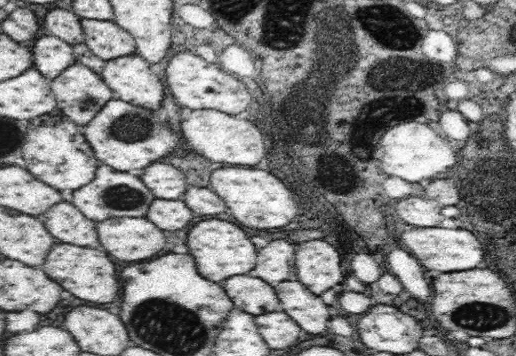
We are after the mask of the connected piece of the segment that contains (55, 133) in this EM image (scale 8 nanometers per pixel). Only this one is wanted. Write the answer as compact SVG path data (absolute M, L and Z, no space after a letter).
M60 110L38 116L30 122L26 132L26 142L22 146L22 156L26 160L26 170L34 174L40 182L54 186L56 190L78 190L90 184L96 178L96 170L102 166L98 158L94 158L94 148L80 132L80 126L70 120Z

